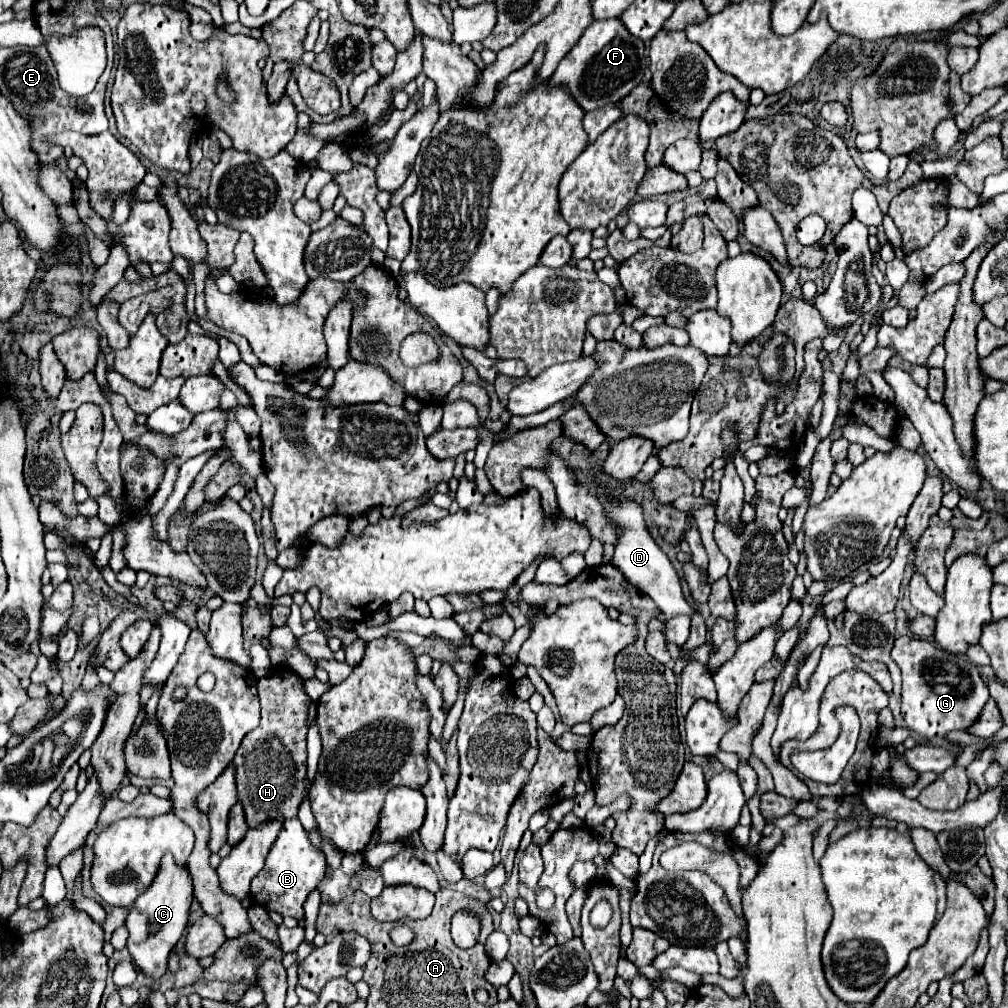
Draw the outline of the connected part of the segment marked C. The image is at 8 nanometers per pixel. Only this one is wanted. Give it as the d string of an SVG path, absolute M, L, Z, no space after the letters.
M164 854L156 880L146 888L144 894L136 898L126 918L126 928L130 932L126 948L130 950L134 964L146 976L152 976L152 978L164 976L168 954L176 946L176 942L180 940L188 924L190 904L192 904L192 878L188 868L176 864L172 854Z

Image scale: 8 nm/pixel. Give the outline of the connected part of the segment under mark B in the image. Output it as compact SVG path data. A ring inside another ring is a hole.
M298 818L284 822L284 832L278 836L270 854L266 858L266 866L256 874L250 884L252 898L268 910L276 910L282 916L292 916L296 920L304 918L302 904L306 896L322 882L326 868L326 858L322 852L314 850L308 840L308 832L302 828Z

